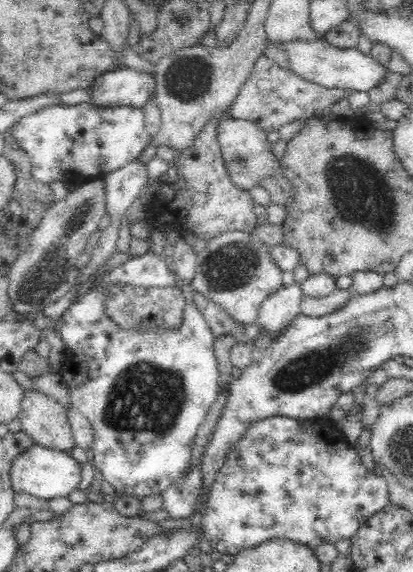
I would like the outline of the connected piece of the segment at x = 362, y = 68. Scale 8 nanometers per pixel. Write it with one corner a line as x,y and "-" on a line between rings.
324,39
297,40
285,42
287,57
293,73
299,77
326,88
339,88
349,91
365,91
375,89
382,84
388,68
375,62
370,54
365,54
357,48
337,48

